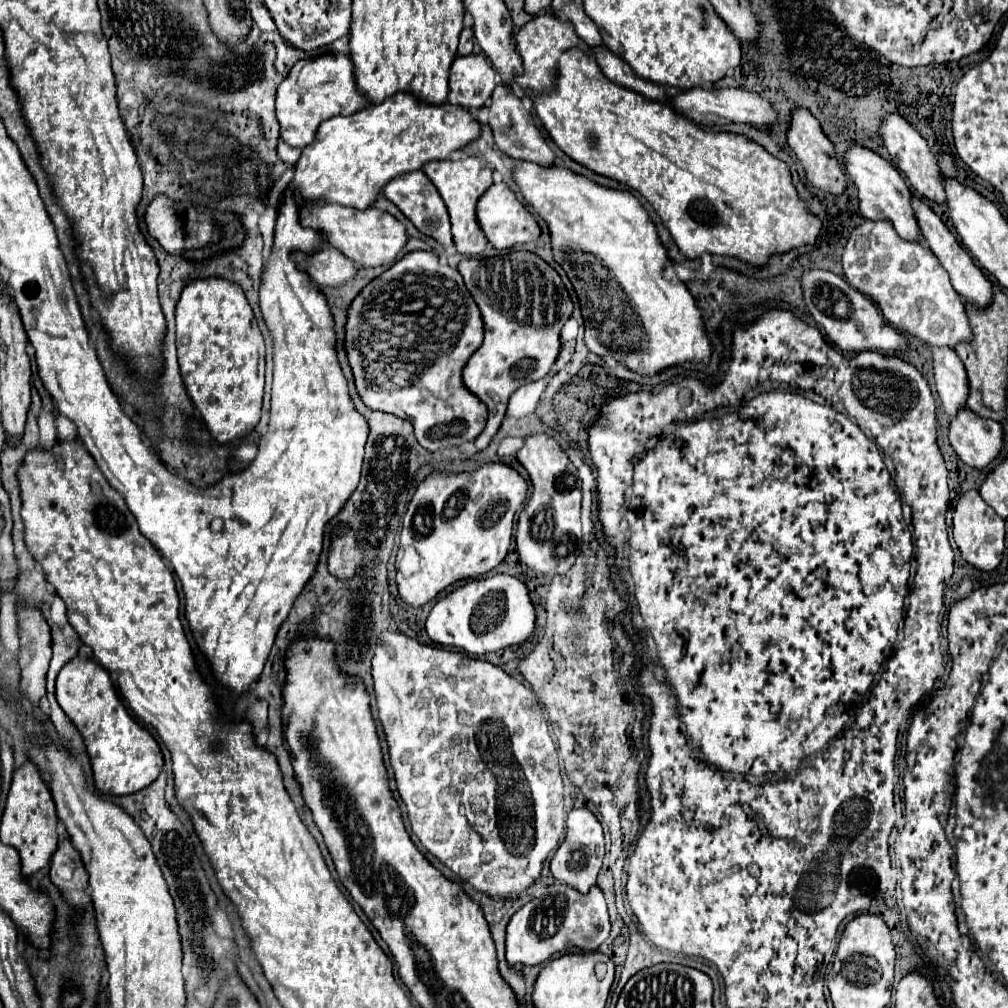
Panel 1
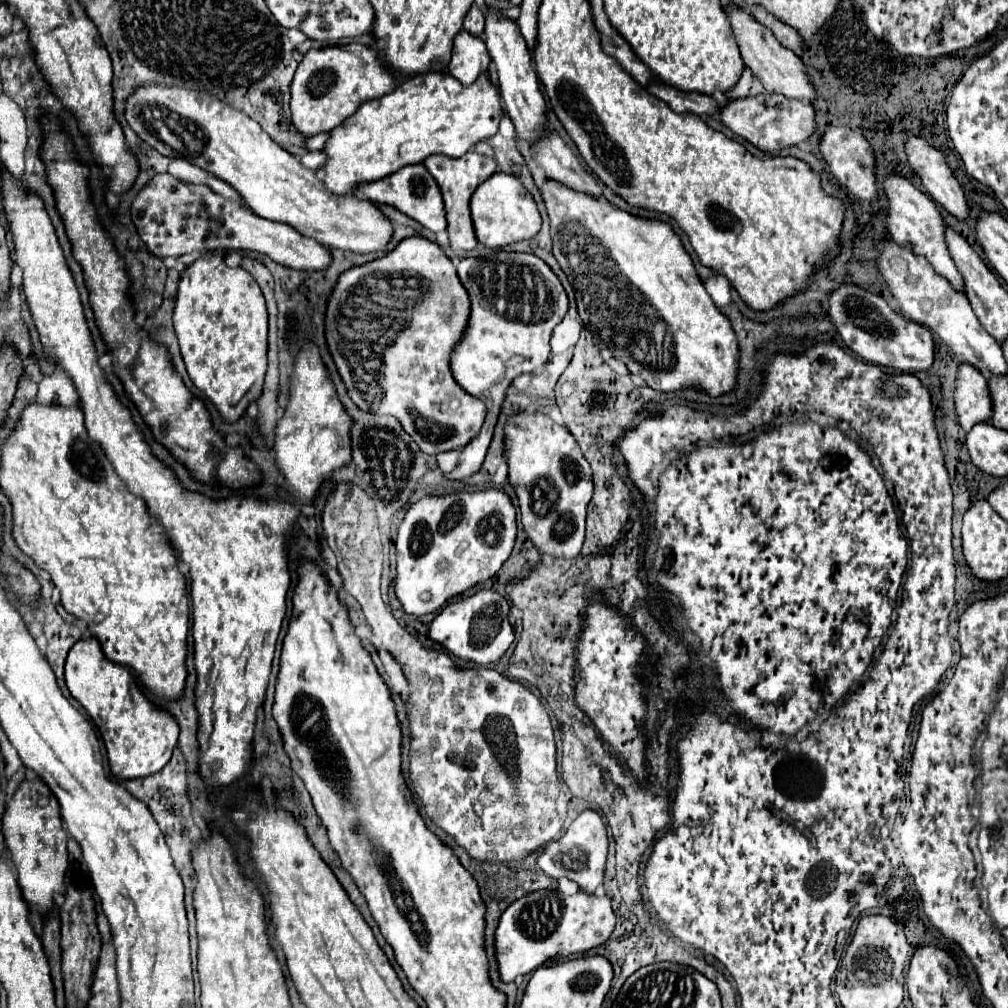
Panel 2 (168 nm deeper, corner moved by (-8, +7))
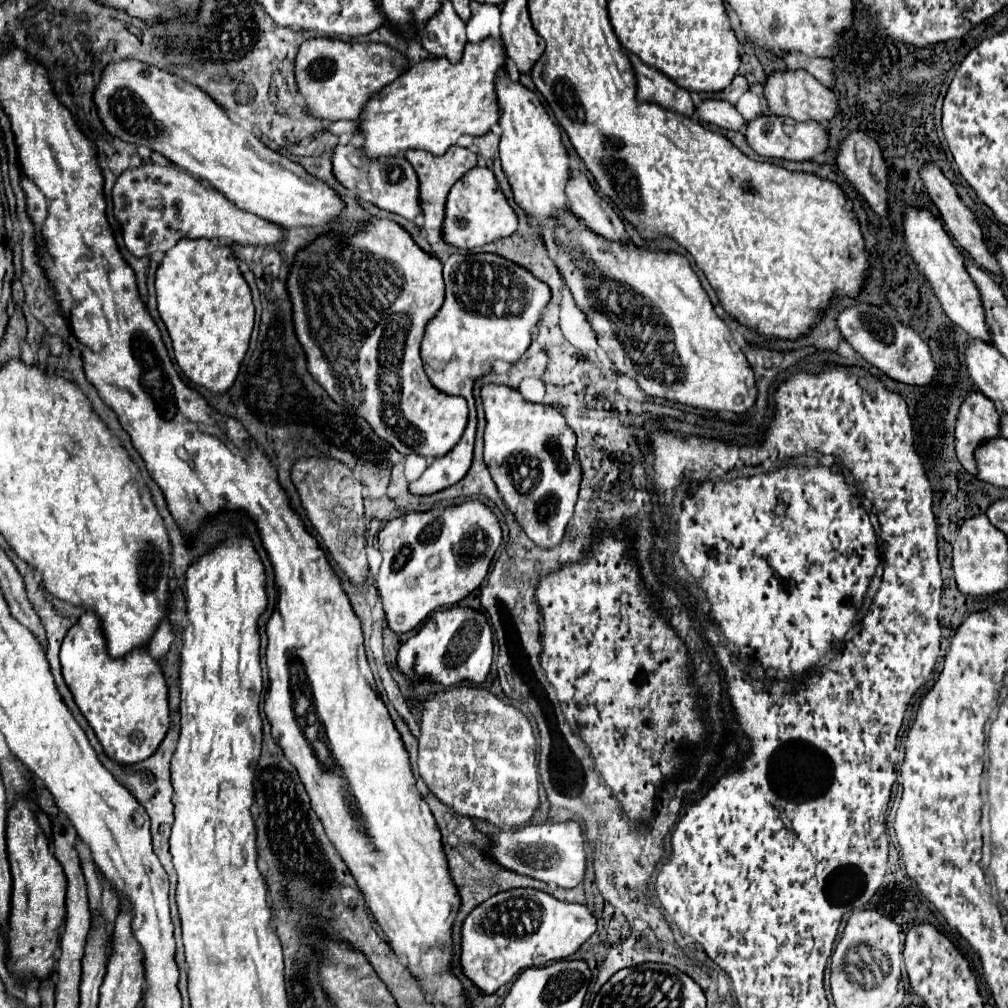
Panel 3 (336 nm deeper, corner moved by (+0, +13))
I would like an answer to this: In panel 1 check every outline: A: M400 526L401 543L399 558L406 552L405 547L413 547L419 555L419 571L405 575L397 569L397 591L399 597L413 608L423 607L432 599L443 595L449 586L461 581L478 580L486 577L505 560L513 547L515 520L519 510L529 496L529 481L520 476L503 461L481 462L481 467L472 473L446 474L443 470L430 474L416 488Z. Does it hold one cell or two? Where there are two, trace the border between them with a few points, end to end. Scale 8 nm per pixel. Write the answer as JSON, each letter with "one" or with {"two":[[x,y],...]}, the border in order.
{"A":"one"}

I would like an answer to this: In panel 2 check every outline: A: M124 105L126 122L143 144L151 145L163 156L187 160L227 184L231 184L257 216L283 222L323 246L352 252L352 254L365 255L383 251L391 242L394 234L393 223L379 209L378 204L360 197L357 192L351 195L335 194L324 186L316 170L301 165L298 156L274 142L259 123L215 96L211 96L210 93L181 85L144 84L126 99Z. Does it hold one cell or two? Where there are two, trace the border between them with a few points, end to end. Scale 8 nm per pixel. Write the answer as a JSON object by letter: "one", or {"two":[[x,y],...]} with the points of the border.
{"A":"one"}

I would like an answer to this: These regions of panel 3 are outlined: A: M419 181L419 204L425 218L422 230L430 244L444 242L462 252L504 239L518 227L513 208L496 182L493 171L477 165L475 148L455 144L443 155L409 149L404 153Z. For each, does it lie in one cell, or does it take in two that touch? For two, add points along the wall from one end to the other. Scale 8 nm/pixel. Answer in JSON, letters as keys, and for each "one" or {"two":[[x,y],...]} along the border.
{"A":{"two":[[476,165],[471,167],[448,191],[441,225],[441,237],[444,241]]}}

